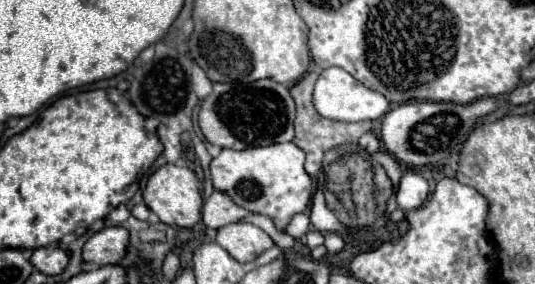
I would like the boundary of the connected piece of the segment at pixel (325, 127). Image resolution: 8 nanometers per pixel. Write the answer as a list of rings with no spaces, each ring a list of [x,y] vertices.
[[[309,72],[305,78],[301,78],[293,88],[291,88],[291,96],[295,100],[295,106],[297,106],[297,118],[295,118],[295,138],[293,142],[305,152],[305,170],[307,174],[311,176],[317,176],[319,170],[321,170],[321,160],[323,160],[323,154],[325,150],[329,148],[335,148],[339,144],[345,144],[345,142],[357,142],[365,132],[369,132],[373,128],[373,122],[371,120],[365,120],[365,122],[355,122],[355,124],[349,124],[349,122],[339,122],[339,120],[329,120],[329,118],[323,118],[315,106],[313,106],[313,86],[315,86],[315,80],[317,80],[317,72]]]

